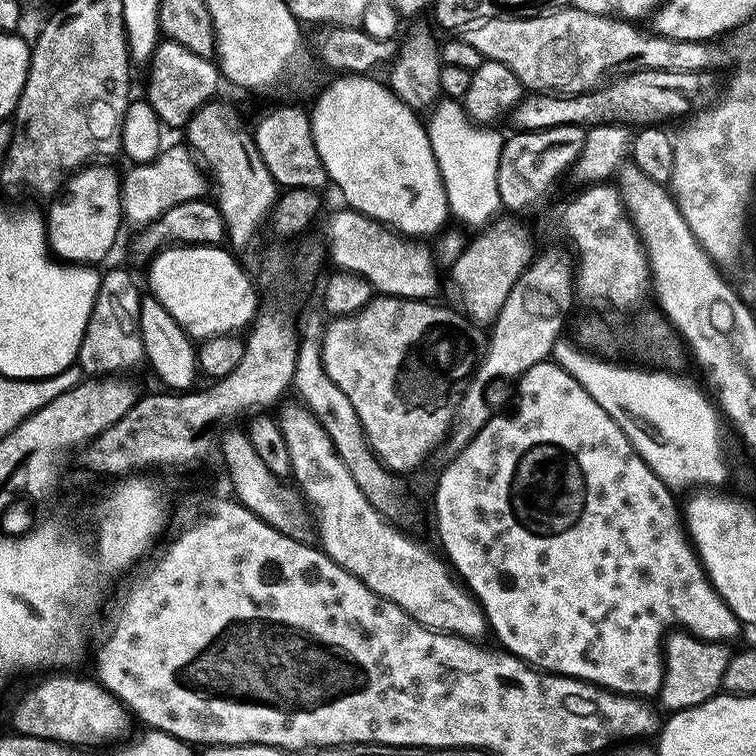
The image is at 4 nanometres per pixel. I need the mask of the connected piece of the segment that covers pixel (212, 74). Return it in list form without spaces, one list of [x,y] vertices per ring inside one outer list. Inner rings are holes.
[[[163,41],[159,45],[148,71],[150,82],[146,101],[167,129],[187,129],[194,114],[217,97],[215,94],[222,85],[222,74],[212,60],[199,58],[198,54],[172,41]]]

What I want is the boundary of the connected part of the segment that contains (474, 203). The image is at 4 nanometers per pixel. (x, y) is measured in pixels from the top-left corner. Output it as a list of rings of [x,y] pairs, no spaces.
[[[441,99],[430,117],[432,121],[429,119],[426,124],[428,137],[430,146],[434,146],[434,158],[438,158],[438,170],[442,174],[451,215],[455,219],[457,217],[462,222],[460,224],[465,227],[470,226],[476,228],[475,230],[482,230],[491,225],[502,212],[498,194],[498,166],[502,162],[502,150],[506,143],[506,136],[500,132],[494,132],[498,130],[485,130],[477,126],[465,112],[463,103],[458,100]]]

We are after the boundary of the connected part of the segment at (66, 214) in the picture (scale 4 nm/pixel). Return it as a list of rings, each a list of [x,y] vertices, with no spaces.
[[[104,162],[81,168],[67,181],[68,196],[61,195],[55,201],[57,204],[46,212],[48,247],[57,260],[66,264],[100,266],[111,254],[120,236],[120,224],[125,223],[121,181],[121,173],[116,173]]]

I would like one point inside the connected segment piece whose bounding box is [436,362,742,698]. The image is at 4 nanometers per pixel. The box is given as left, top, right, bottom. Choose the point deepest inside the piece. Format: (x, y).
(577, 553)

